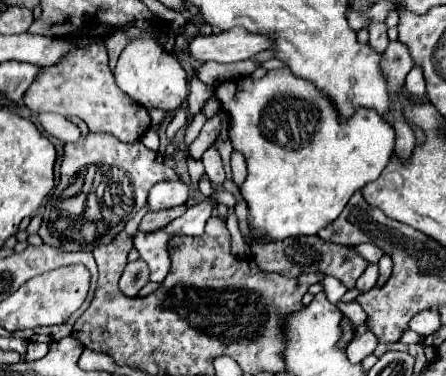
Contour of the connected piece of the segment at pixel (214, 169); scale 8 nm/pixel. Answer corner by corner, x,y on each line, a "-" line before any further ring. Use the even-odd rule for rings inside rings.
209,146
201,158
201,162
205,164
205,172
207,176
211,178
213,184
217,186
223,186
227,176
225,176
225,170
223,170
223,162
221,162
221,154
217,150
217,146

